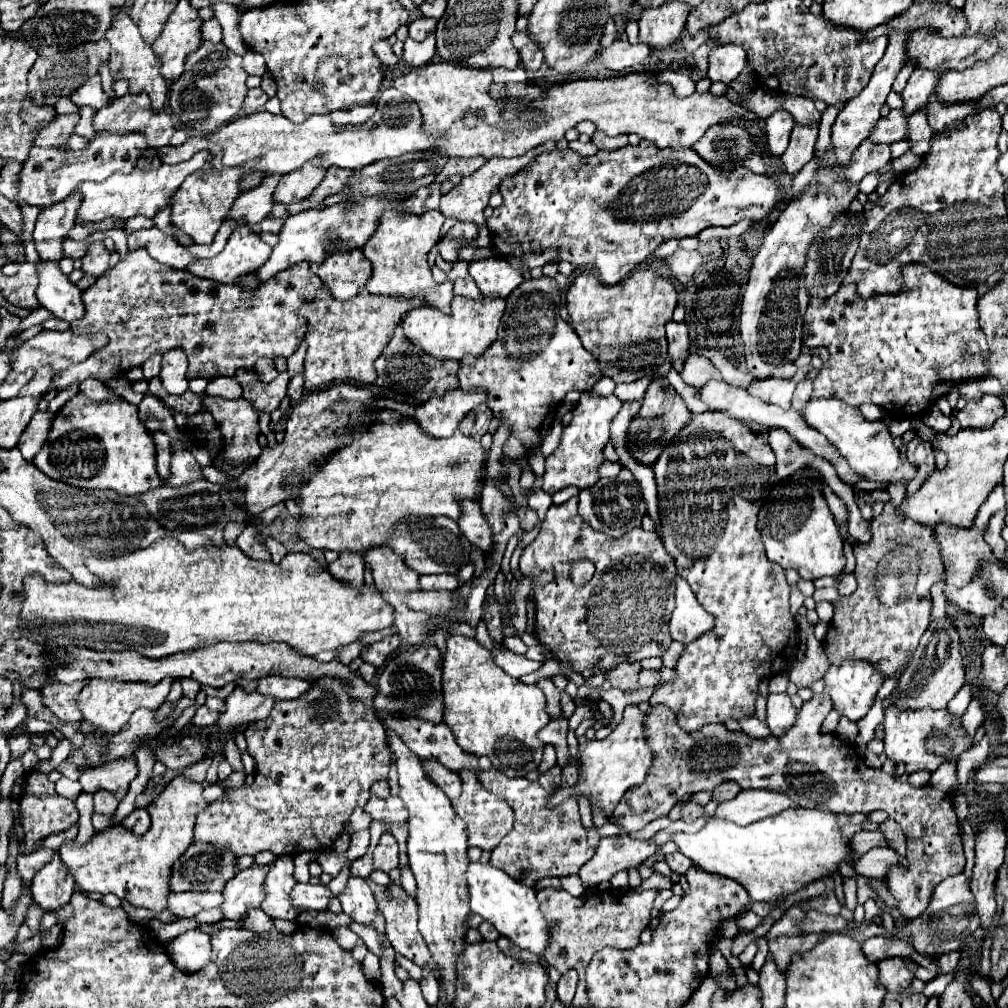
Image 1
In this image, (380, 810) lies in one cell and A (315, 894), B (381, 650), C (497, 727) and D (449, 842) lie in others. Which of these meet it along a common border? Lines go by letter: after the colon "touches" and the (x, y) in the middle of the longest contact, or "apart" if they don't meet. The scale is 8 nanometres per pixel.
A: apart
B: apart
C: apart
D: touches (403, 807)

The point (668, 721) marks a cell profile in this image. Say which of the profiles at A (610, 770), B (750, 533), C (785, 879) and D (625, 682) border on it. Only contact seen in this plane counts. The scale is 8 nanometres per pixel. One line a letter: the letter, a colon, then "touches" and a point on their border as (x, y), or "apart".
A: touches (649, 768)
B: touches (682, 727)
C: touches (816, 809)
D: apart

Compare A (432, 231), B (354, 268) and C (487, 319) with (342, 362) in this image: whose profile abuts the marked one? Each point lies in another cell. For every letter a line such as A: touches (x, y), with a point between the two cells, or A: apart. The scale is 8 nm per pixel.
A: touches (396, 295)
B: touches (338, 299)
C: touches (408, 311)

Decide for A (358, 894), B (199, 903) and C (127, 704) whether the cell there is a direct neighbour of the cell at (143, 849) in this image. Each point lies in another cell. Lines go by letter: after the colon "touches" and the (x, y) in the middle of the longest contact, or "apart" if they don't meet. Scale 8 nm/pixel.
A: apart
B: touches (166, 899)
C: apart

